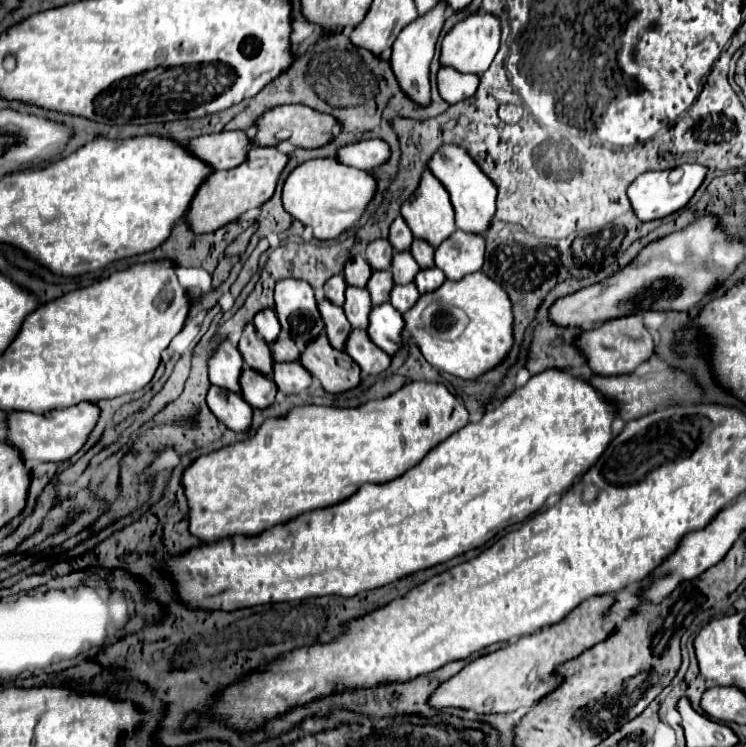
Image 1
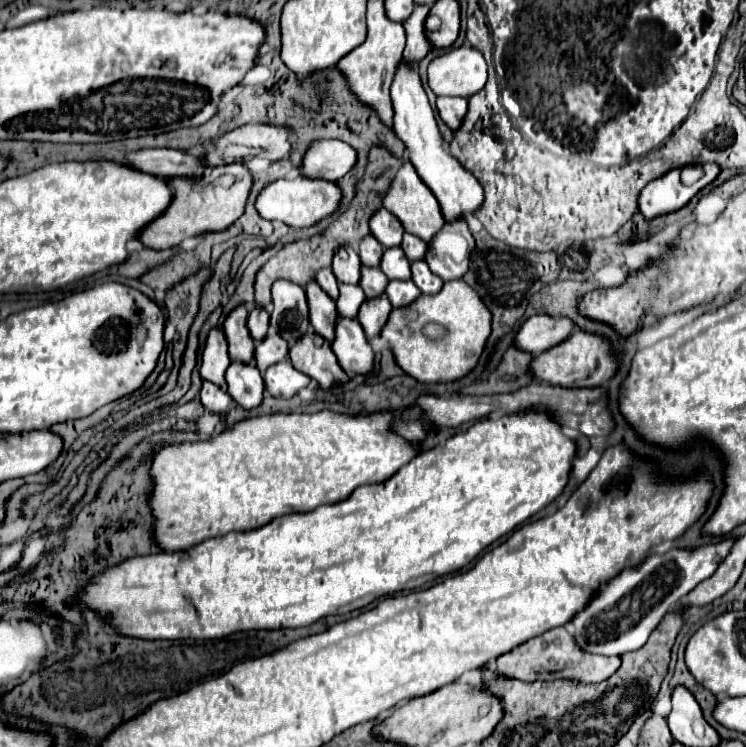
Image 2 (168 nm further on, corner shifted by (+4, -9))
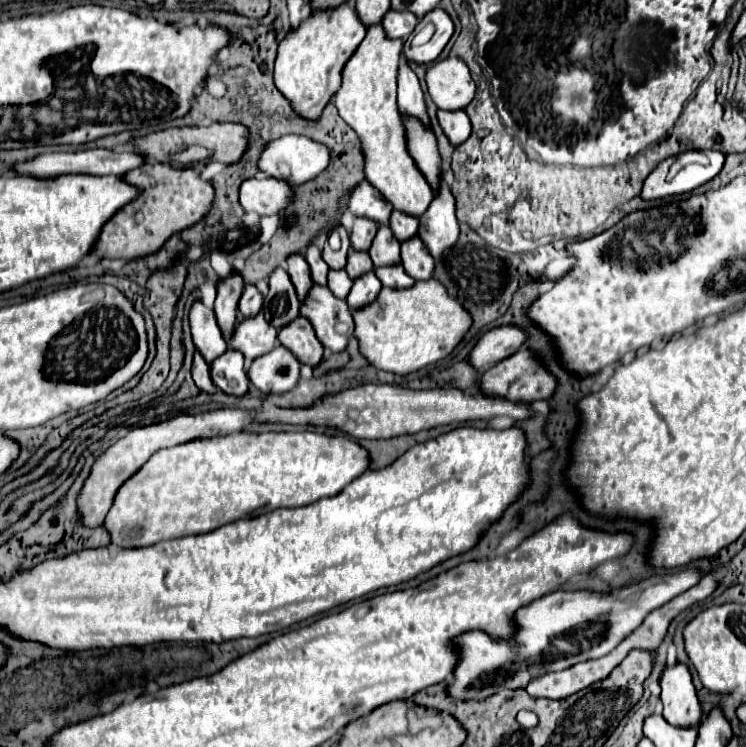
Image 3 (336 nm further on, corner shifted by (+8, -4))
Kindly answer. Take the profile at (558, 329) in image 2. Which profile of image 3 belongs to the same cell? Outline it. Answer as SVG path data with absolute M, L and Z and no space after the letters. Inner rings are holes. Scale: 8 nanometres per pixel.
M500 325L484 333L470 353L470 363L476 369L490 369L508 355L516 353L528 339L528 333L518 325Z

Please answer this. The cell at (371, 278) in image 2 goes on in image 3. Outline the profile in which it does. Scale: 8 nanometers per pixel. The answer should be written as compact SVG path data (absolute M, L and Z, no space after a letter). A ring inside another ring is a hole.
M350 251L348 265L346 265L346 273L352 279L358 279L360 275L366 275L368 271L374 271L374 263L372 263L370 255L364 253L364 251Z

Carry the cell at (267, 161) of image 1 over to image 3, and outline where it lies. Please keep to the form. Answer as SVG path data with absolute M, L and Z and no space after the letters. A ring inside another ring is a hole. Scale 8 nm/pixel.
M146 163L136 171L128 171L124 179L142 193L122 207L102 229L94 251L104 259L138 259L158 251L174 233L192 227L204 219L214 203L212 181L204 181L196 169L176 169L164 163Z

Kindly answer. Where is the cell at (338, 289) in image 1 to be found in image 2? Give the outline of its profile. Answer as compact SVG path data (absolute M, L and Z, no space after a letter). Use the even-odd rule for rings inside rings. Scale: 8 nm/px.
M320 268L320 272L316 272L316 282L322 286L322 290L332 300L336 300L336 296L338 296L338 282L336 282L336 276L334 276L332 268Z

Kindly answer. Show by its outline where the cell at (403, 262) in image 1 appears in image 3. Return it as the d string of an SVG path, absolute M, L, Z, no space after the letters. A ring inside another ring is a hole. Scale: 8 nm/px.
M380 225L368 253L374 261L374 267L400 265L400 243L394 239L392 229L388 225Z

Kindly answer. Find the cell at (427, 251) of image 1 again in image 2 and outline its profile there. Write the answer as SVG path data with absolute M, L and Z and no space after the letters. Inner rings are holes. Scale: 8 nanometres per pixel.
M406 232L404 238L402 238L402 250L404 250L404 254L406 254L406 258L410 262L416 262L416 260L422 260L424 258L424 252L428 248L426 248L426 242L424 240L420 240L418 236Z

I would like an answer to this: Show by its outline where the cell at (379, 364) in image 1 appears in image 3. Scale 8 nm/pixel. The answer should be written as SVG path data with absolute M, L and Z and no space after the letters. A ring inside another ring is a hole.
M314 285L306 303L302 305L302 315L312 323L316 337L330 353L342 353L348 347L348 339L354 331L352 309L346 301L336 299L328 287Z

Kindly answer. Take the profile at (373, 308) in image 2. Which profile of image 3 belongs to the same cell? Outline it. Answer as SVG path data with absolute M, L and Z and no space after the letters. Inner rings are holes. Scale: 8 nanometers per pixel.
M368 273L368 275L362 275L360 279L354 281L354 287L352 287L352 293L348 295L346 303L350 305L352 311L358 311L370 303L374 303L374 299L378 299L378 293L382 289L382 283L376 279L374 273Z

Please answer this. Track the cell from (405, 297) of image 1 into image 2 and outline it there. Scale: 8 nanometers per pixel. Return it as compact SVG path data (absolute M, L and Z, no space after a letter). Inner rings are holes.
M392 280L386 286L386 294L394 308L402 308L408 306L412 300L416 300L420 296L420 290L412 280Z

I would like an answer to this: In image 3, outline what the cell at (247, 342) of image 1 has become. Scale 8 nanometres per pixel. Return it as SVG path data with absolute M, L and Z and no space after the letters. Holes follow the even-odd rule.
M238 273L228 275L218 285L218 297L214 303L214 313L216 313L220 331L222 331L226 341L232 337L232 331L238 323L238 301L240 301L242 291L244 291L244 281Z

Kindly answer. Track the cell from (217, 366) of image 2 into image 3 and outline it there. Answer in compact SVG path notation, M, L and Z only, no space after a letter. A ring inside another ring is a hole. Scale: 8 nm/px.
M200 301L194 303L190 309L190 329L192 329L194 345L198 353L204 355L208 365L212 365L212 359L220 357L228 349L228 343L224 341L220 327L216 323L214 311Z

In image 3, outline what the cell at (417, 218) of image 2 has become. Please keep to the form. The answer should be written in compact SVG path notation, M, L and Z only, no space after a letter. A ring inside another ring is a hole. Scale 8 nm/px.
M380 23L376 27L368 27L358 51L344 65L342 85L334 95L334 105L338 107L340 117L358 133L362 141L362 151L366 157L364 173L368 183L372 183L372 187L376 187L396 211L420 217L428 209L428 203L432 203L434 193L408 155L406 133L396 111L396 75L402 47L404 41L388 39Z

